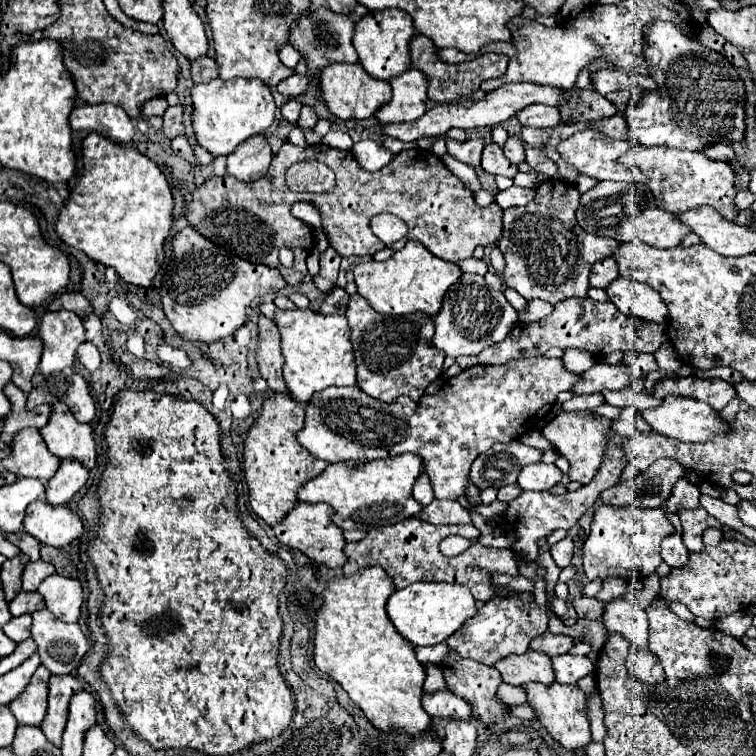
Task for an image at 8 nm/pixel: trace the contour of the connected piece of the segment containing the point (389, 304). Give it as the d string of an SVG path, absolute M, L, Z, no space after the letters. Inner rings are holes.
M416 240L406 242L406 246L394 252L392 258L388 258L386 262L376 262L376 260L360 262L354 266L352 272L354 272L354 282L358 286L358 294L368 298L368 302L376 312L388 316L424 312L430 318L438 314L448 286L452 286L462 274L458 264L440 260Z

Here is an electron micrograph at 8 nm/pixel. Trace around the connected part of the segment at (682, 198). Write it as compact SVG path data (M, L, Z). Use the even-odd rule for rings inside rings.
M634 144L626 154L620 156L620 164L638 168L646 176L646 184L656 198L656 206L672 214L698 208L698 206L712 206L726 220L734 220L738 214L738 210L734 208L736 190L732 188L734 170L728 162L710 160L702 152L686 152L686 150L666 148L666 146L644 148L640 144Z

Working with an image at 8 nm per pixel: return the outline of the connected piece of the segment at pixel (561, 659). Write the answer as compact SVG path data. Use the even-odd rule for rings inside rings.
M572 654L554 656L552 668L556 682L560 684L576 684L580 678L594 672L594 664L588 660L588 656L572 656Z

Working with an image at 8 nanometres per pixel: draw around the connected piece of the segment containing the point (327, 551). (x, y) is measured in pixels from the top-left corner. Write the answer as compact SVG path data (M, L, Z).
M298 502L286 514L286 518L282 522L278 522L276 526L272 526L272 530L274 530L274 536L284 546L300 550L310 560L336 570L336 568L342 568L344 562L346 562L346 554L344 554L346 542L344 542L342 530L330 522L330 514L332 514L332 510L326 504L304 504L304 502Z

